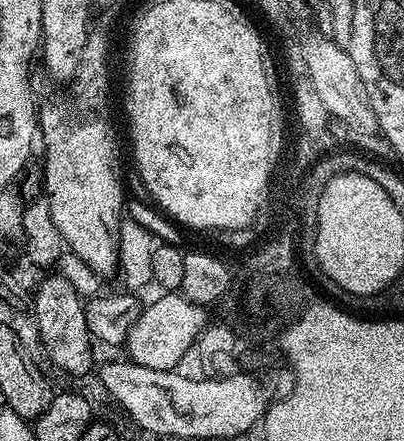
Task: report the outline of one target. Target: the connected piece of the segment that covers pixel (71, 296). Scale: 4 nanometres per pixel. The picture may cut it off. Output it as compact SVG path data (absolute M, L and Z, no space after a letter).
M54 275L51 279L46 279L38 287L38 292L33 292L32 302L34 311L38 314L38 324L40 325L40 341L44 345L48 359L54 363L59 363L70 375L91 374L95 366L94 351L90 348L92 336L86 324L86 303L78 296L78 291L74 288L74 283L70 279L65 279L62 275Z

